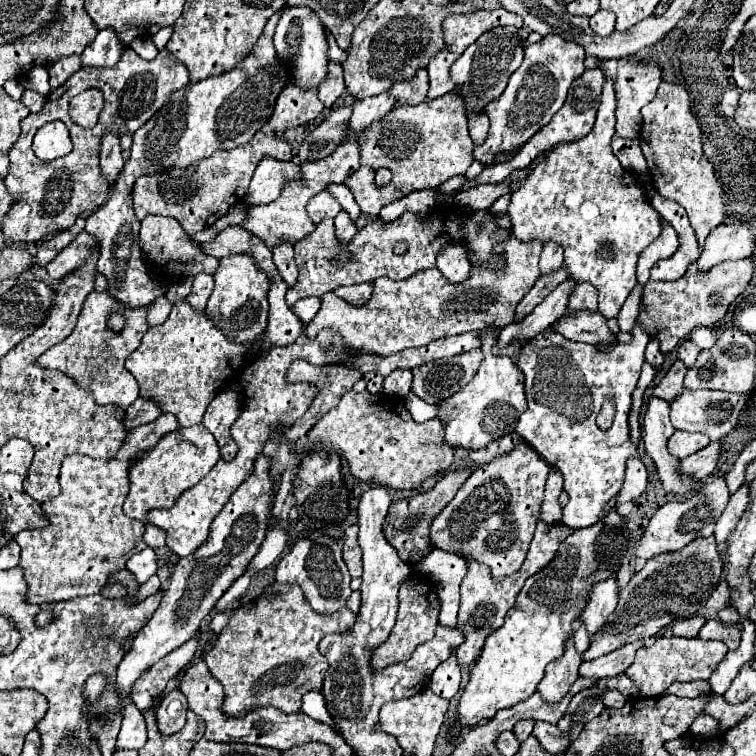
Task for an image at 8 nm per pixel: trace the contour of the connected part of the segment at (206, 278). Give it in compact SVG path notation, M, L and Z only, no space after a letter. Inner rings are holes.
M197 274L193 278L193 288L191 288L191 294L187 296L187 302L203 312L205 306L207 306L207 300L211 296L211 290L213 290L213 276L211 274Z

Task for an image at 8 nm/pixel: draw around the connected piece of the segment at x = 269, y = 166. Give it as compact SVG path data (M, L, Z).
M263 158L255 168L251 184L245 194L245 201L250 206L265 205L279 198L287 182L299 180L303 174L299 164L289 160L285 166L277 158Z

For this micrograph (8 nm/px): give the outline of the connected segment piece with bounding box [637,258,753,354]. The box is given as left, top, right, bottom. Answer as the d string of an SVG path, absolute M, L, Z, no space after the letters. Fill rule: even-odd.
M749 258L737 262L723 262L713 266L709 272L699 272L691 264L683 278L673 282L647 282L643 288L643 300L637 324L647 330L651 338L659 342L663 354L671 352L681 340L697 326L713 326L723 320L727 306L735 300L737 294L745 290L753 274L753 264Z

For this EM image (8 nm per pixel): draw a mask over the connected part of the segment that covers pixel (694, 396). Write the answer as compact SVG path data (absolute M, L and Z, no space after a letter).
M685 388L683 394L679 394L679 398L675 398L671 402L671 424L675 430L701 432L701 434L707 434L711 440L721 440L735 428L743 406L745 406L745 398L741 394L715 392L715 390L687 390Z

